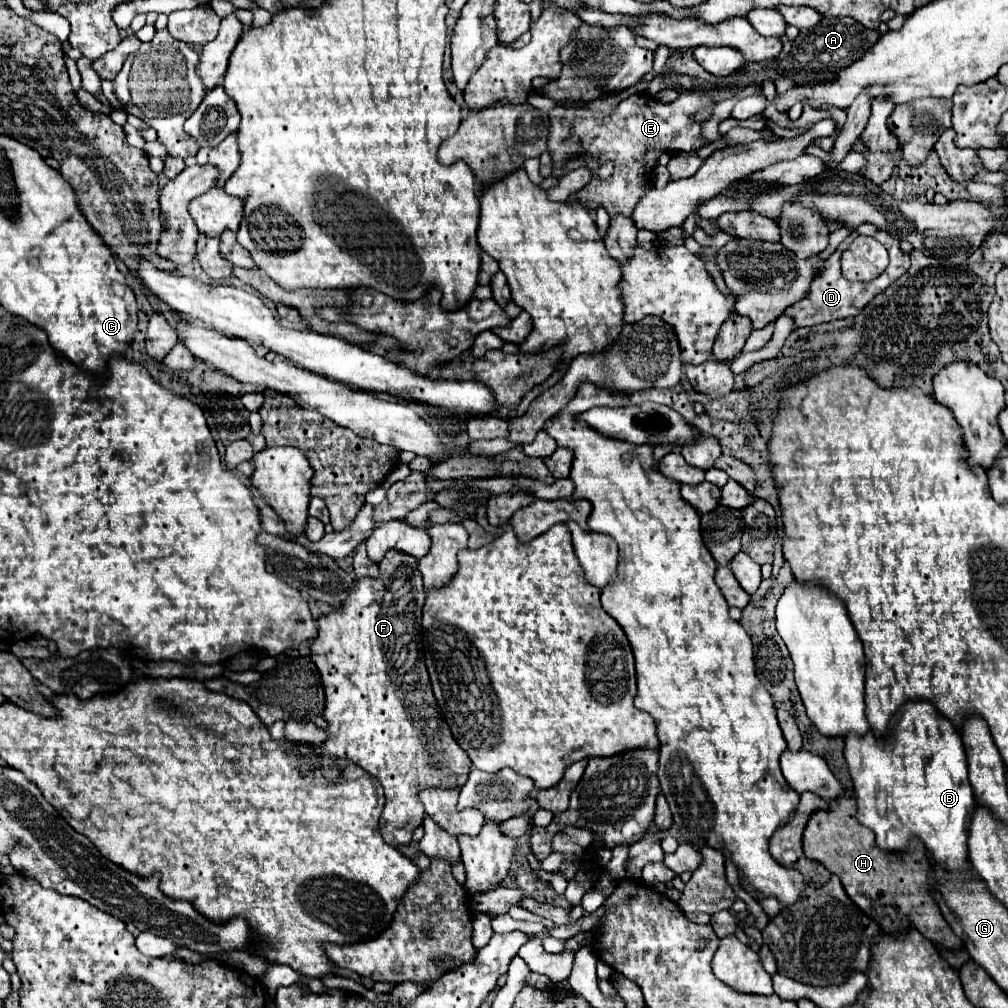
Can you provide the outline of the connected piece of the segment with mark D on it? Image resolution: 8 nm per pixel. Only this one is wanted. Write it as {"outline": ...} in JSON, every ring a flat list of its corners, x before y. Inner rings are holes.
{"outline":[[858,226,858,230,854,232,854,236,872,236,876,238,878,242,884,244,884,248,890,252,890,264,888,268,874,280,870,282,850,282,850,280,844,280,842,272,840,272,840,256,842,252,836,250,822,266,820,274,814,278,812,286,810,286,810,294,806,298,802,298,800,302,796,302,794,306,786,308,784,314,790,316,794,320,794,328,804,328,804,326,816,326,816,324,824,324,824,322,832,322,832,320,840,320,840,318,848,318,848,316,854,316,858,314,874,296,878,296,882,290,886,290,894,280,898,280,908,268,910,268,910,256,904,254,900,250,900,244,896,238,892,238,890,234,878,230,876,226]]}

